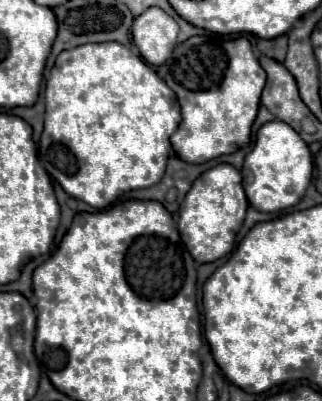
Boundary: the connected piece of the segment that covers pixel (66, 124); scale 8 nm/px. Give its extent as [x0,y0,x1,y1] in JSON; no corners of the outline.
[38,42,180,210]

